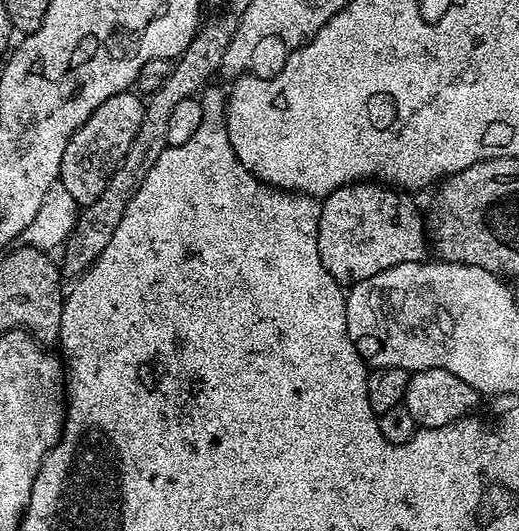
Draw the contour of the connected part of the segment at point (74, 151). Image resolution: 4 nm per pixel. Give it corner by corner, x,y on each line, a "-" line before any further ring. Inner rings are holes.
124,92
117,96
109,96
101,108
69,136
69,144
65,144
65,152
61,152
61,168
58,185
63,186
79,208
93,204
97,196
104,191
109,178
121,165
123,157
129,150
133,138
137,135
144,110
144,99
135,92

